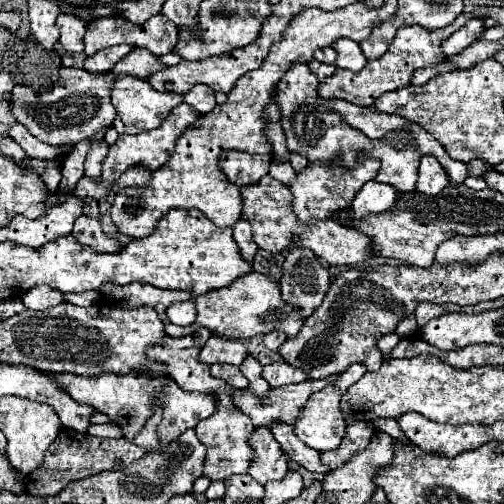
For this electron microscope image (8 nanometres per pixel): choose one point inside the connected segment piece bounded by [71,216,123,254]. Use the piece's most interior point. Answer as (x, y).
(87, 231)

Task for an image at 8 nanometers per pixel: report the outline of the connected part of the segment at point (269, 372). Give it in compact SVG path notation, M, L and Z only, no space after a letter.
M277 362L277 364L263 366L263 378L269 382L271 388L281 388L281 386L287 386L287 384L303 382L307 376L305 376L303 370L293 368L291 364Z

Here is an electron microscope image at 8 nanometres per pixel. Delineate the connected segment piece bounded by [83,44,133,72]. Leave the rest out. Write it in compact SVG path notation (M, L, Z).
M119 44L119 46L111 46L105 50L99 50L97 54L93 54L93 58L85 58L83 60L83 68L89 72L107 72L115 66L117 60L121 60L129 50L133 50L127 44Z

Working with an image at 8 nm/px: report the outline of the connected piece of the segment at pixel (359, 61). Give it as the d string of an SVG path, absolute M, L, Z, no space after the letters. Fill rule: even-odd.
M341 38L341 40L337 40L333 44L333 48L339 52L339 56L337 56L337 68L345 68L345 70L351 70L351 72L363 70L367 60L361 54L361 48L359 48L357 42Z

